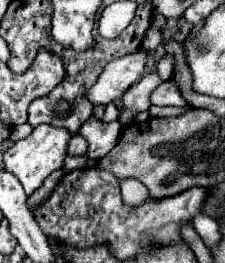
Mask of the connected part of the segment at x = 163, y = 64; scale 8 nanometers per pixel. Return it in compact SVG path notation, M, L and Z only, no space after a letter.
M164 56L158 62L158 76L160 76L162 82L166 82L166 80L172 78L172 64L174 64L174 58L172 56Z

